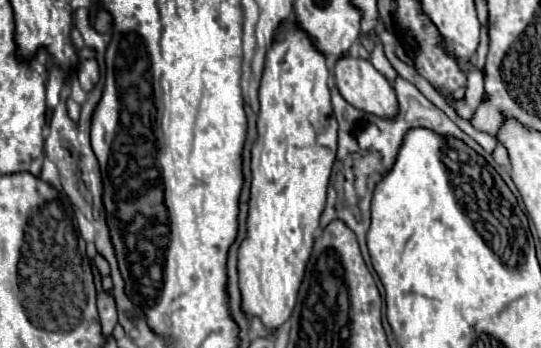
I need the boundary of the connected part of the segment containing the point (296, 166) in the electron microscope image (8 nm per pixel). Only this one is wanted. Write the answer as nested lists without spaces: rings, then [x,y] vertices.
[[[290,24],[284,38],[278,38],[268,50],[266,70],[260,86],[258,138],[252,146],[252,186],[248,200],[246,238],[238,248],[238,286],[242,294],[242,312],[258,318],[264,330],[278,330],[292,314],[300,282],[304,278],[306,262],[310,259],[314,232],[320,226],[320,214],[326,202],[326,188],[330,170],[336,158],[336,118],[330,104],[330,72],[326,58],[312,46],[310,38]]]

